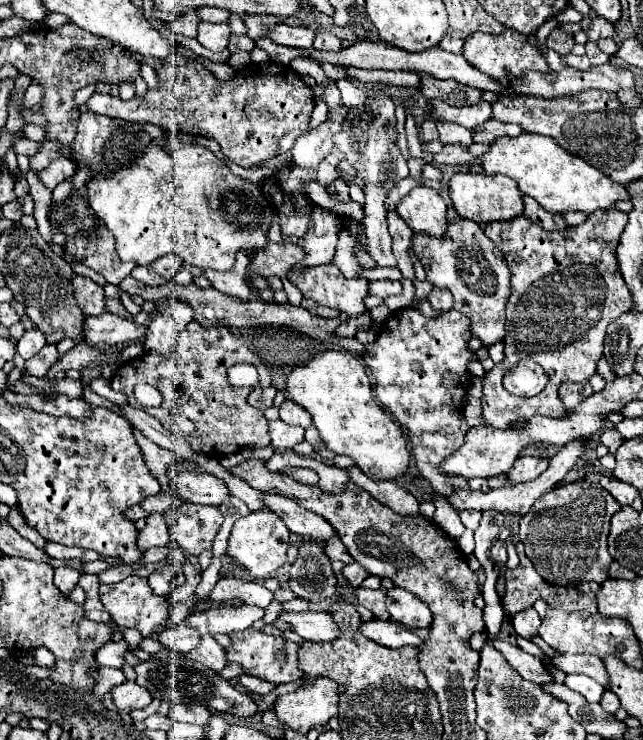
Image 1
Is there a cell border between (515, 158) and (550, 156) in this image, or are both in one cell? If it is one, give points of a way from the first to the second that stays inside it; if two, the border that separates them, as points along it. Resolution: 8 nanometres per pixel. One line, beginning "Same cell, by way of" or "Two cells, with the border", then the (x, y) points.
Same cell, by way of (532, 159)

